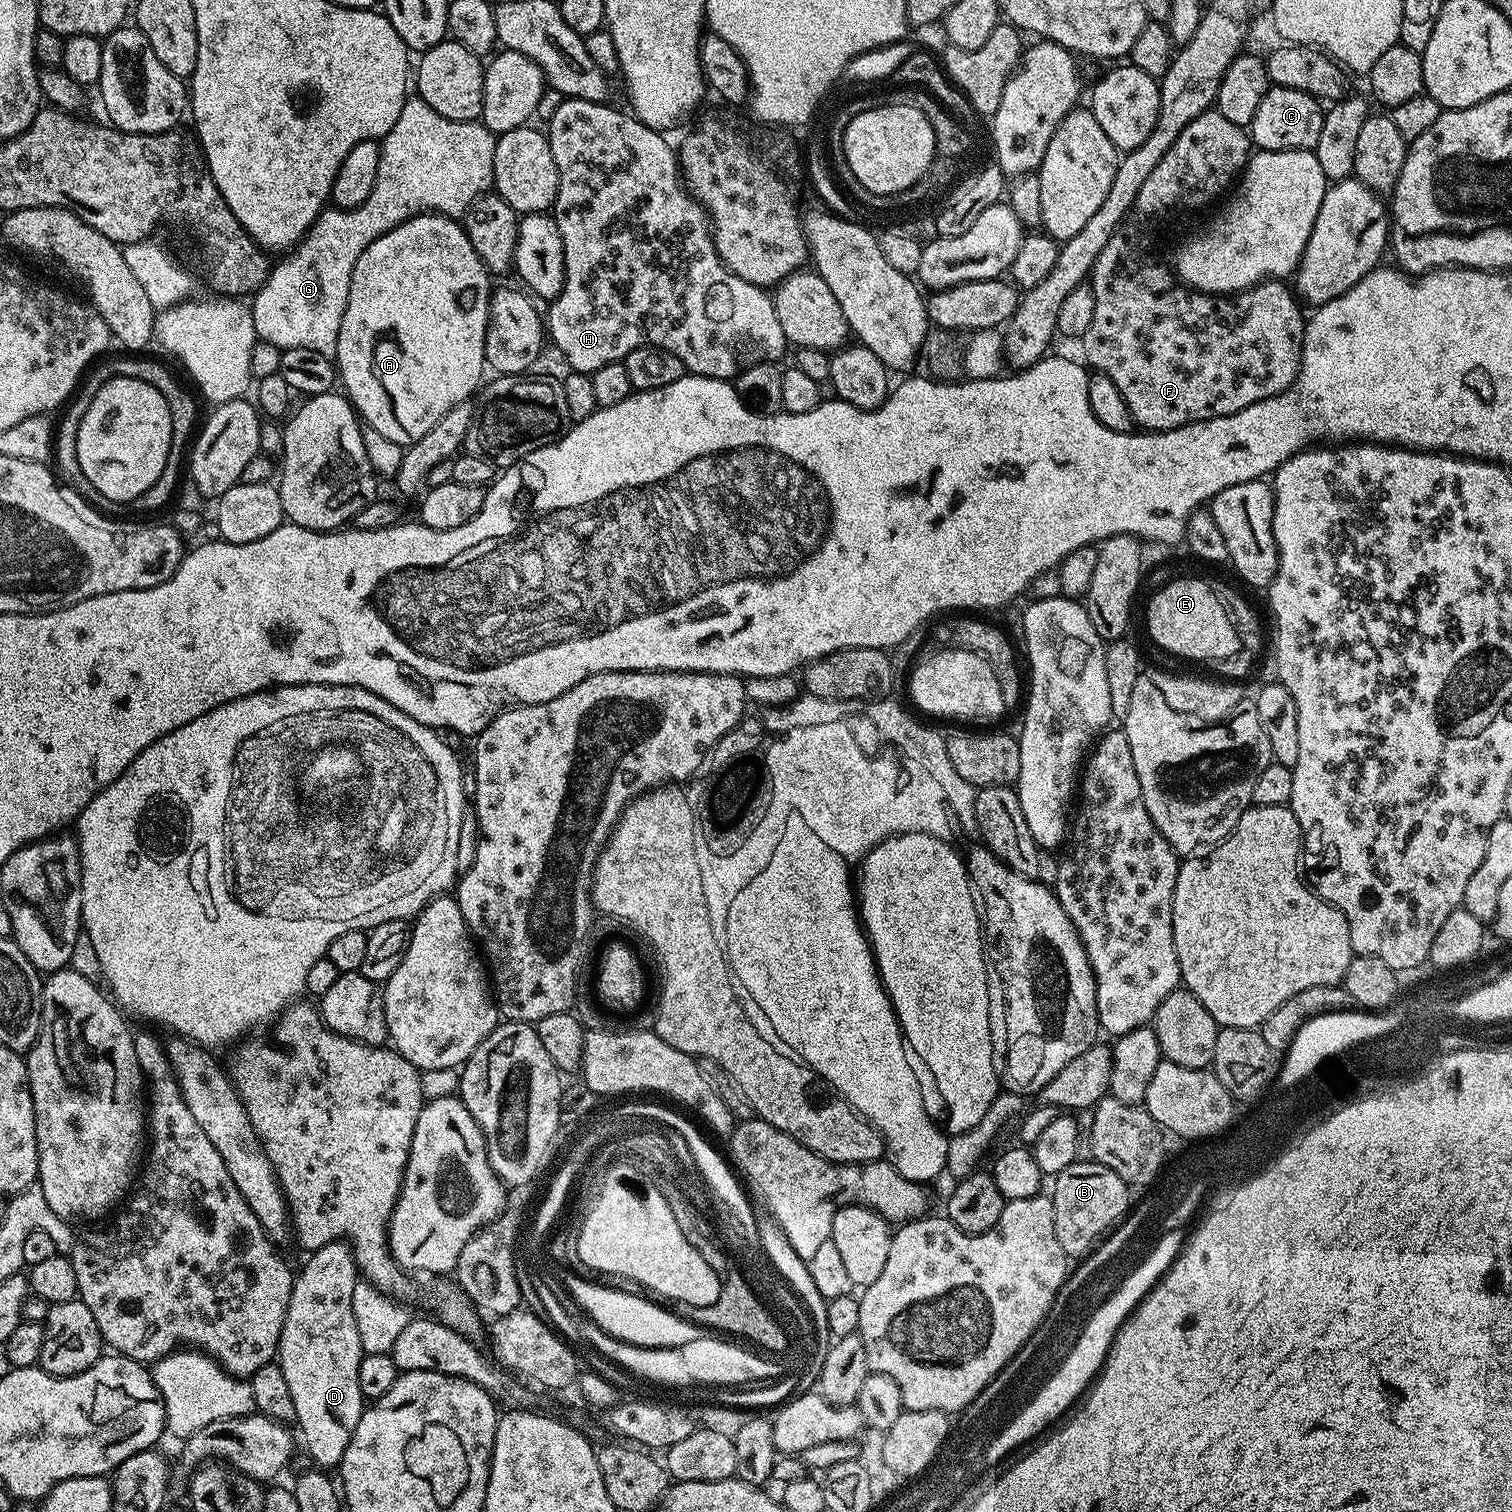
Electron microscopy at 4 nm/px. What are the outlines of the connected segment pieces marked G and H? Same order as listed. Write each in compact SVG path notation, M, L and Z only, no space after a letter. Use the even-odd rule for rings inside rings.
M374 193L369 194L370 202L361 202L357 207L351 210L329 210L321 211L320 215L316 217L316 223L308 229L306 235L291 249L289 258L285 264L280 264L271 269L270 275L266 282L259 285L260 293L256 296L256 301L250 304L252 311L254 326L256 327L256 335L261 341L266 343L272 343L278 349L285 348L305 348L306 350L318 350L318 354L326 354L331 357L334 352L334 326L339 326L342 322L342 318L346 314L346 306L348 305L348 299L352 297L350 294L350 282L352 281L352 275L354 274L354 266L358 262L358 258L362 258L362 250L366 250L366 246L370 246L370 242L374 242L382 234L386 234L392 229L388 225L386 218L378 218L378 210L374 210Z
M564 98L556 108L552 121L546 127L546 135L554 162L558 166L560 185L554 205L554 219L558 230L562 234L562 246L564 247L564 289L559 296L551 301L552 308L546 312L546 332L551 343L566 354L569 369L591 374L598 370L598 366L606 366L609 362L619 361L621 358L641 347L647 341L651 347L661 349L675 358L681 365L684 364L689 373L698 376L708 376L711 380L731 381L739 377L741 371L749 364L758 364L764 361L779 361L780 351L786 348L784 331L778 322L776 306L771 295L768 296L763 287L746 282L742 278L732 275L724 267L720 256L717 254L710 235L710 228L706 220L705 211L701 205L692 199L687 191L682 190L678 183L678 156L672 148L663 140L661 133L654 128L647 128L644 123L636 119L635 115L623 116L608 104L594 100L582 100L579 98Z

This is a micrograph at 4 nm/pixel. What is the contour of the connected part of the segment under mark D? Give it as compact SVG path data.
M337 1242L315 1249L312 1261L293 1279L292 1293L288 1299L288 1312L284 1316L284 1328L280 1331L278 1363L290 1386L290 1398L294 1398L296 1424L308 1443L308 1452L324 1470L335 1469L344 1456L352 1432L358 1426L366 1407L358 1386L358 1366L362 1355L358 1326L352 1309L352 1294L358 1281L356 1260L347 1243Z

